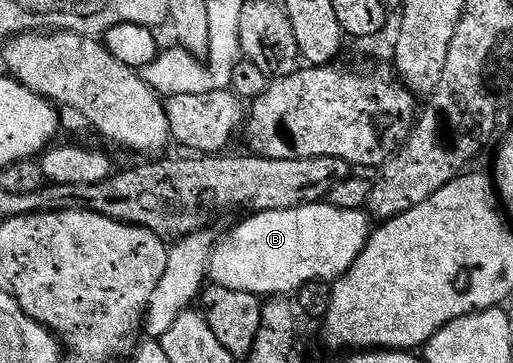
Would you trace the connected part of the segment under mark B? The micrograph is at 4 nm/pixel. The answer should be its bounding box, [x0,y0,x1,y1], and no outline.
[207,201,371,297]

